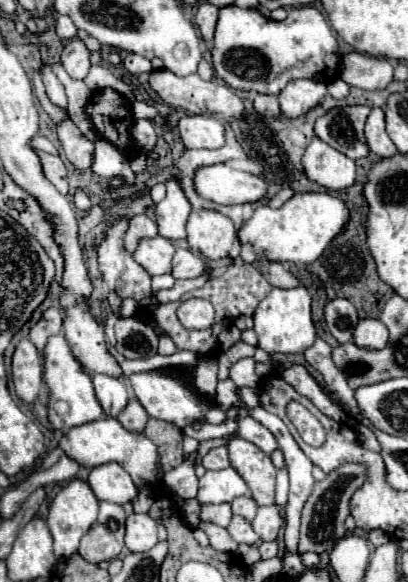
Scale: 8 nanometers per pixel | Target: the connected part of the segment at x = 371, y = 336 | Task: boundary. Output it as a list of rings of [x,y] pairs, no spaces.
[[[362,319],[354,329],[352,341],[358,347],[378,351],[378,349],[384,349],[388,345],[388,329],[378,319]]]

